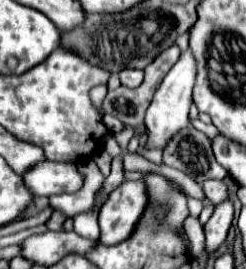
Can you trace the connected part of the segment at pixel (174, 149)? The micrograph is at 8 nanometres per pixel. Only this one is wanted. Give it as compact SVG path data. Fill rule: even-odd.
M193 126L183 128L165 148L163 162L171 168L177 168L191 176L197 184L203 184L209 178L223 180L227 170L217 164L211 142L205 134L197 132Z

